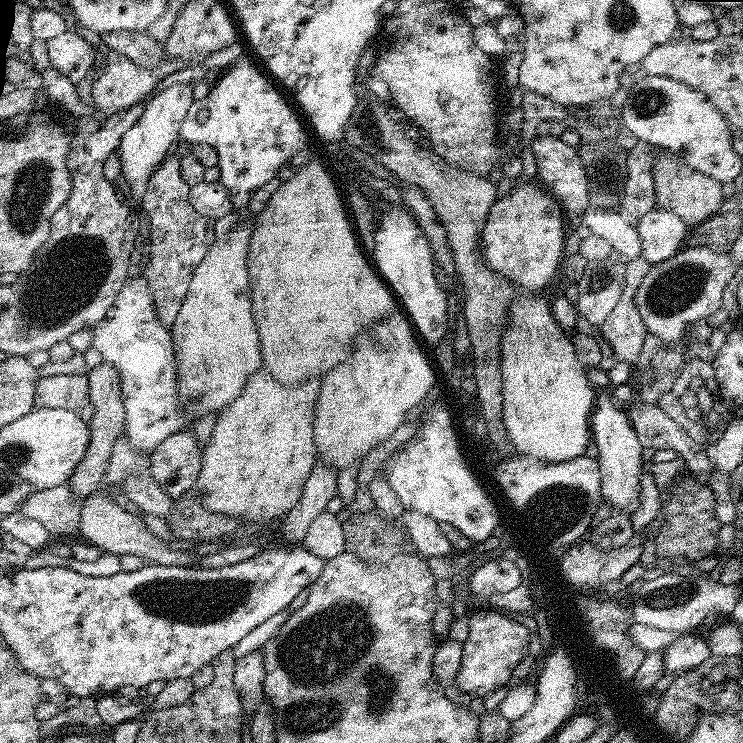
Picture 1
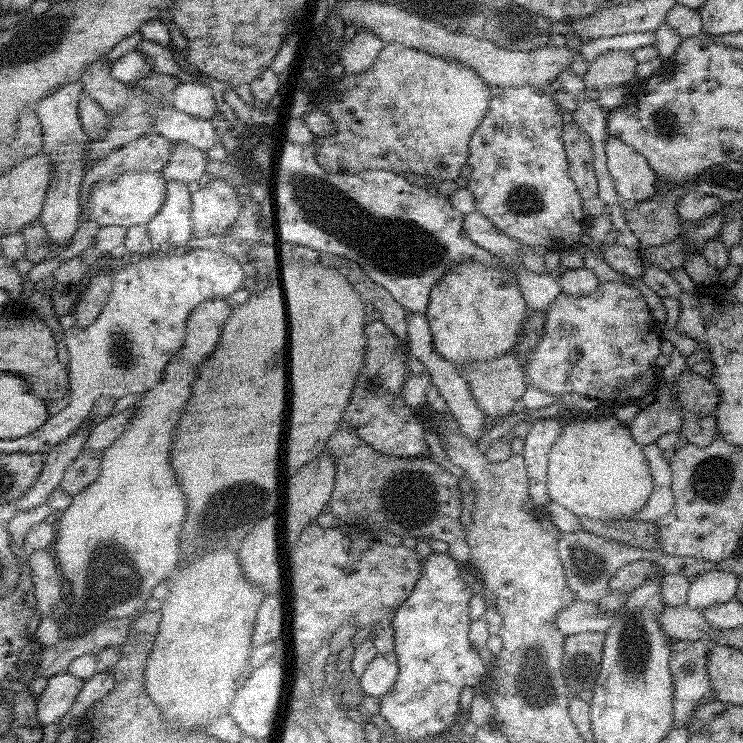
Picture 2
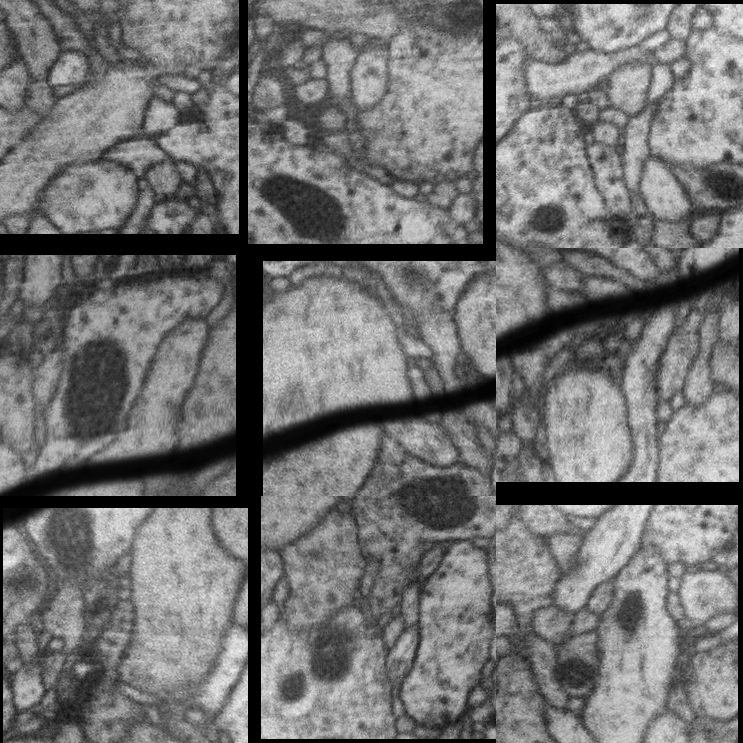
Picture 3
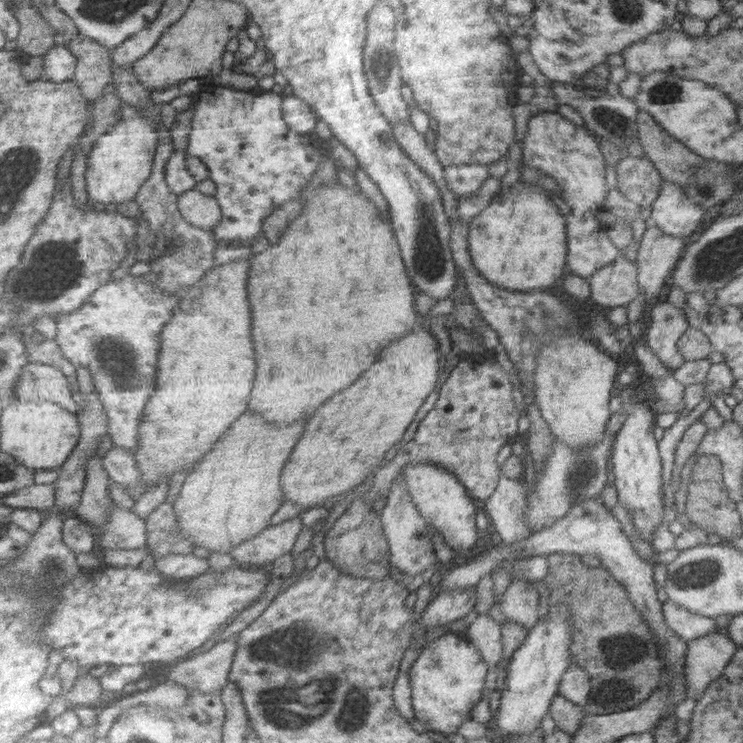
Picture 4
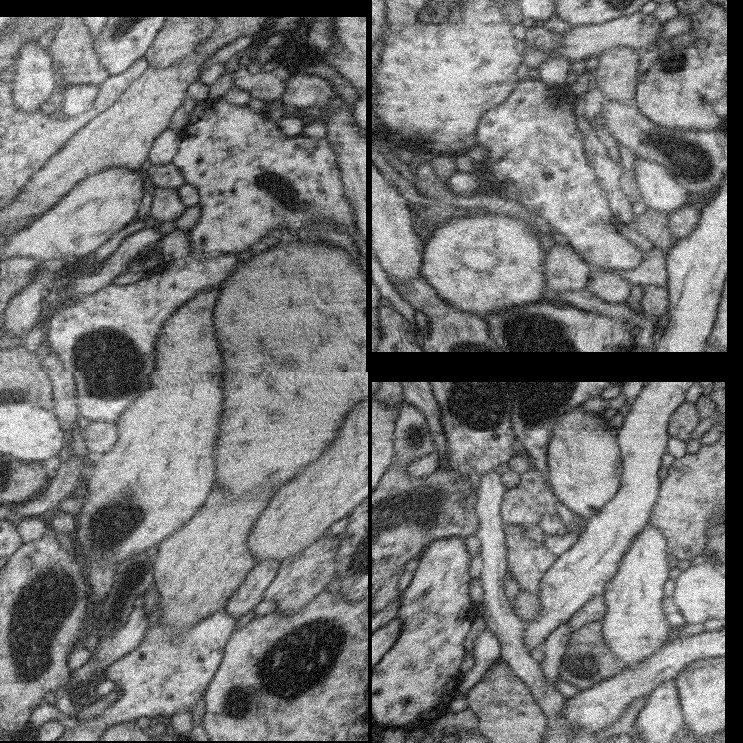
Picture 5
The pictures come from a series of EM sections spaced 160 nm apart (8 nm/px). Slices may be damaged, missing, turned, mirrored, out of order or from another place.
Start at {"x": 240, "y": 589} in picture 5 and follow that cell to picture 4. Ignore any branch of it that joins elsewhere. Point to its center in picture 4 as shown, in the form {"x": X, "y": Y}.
{"x": 278, "y": 540}

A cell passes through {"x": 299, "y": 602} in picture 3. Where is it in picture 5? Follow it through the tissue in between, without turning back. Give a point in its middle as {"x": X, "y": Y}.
{"x": 302, "y": 577}

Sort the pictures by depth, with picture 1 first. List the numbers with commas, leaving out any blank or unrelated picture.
1, 4, 5, 3, 2

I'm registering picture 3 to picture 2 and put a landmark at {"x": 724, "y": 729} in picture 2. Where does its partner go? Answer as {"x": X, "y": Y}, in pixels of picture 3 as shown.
{"x": 718, "y": 734}

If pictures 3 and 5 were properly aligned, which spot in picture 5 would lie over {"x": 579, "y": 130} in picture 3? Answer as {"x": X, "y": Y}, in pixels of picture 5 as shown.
{"x": 562, "y": 102}

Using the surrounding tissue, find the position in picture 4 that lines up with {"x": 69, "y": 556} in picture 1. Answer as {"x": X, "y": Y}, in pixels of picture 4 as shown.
{"x": 69, "y": 545}

